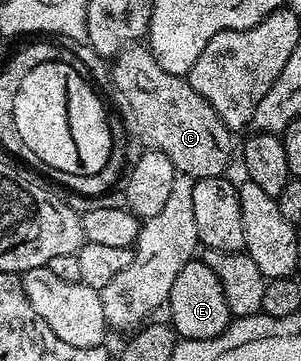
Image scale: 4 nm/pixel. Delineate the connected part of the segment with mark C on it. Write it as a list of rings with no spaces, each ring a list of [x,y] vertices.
[[[142,43],[127,45],[113,58],[111,65],[114,65],[110,69],[114,105],[126,124],[125,132],[131,138],[134,136],[143,150],[155,149],[168,155],[179,174],[193,179],[221,177],[227,172],[232,130],[190,86],[186,77],[168,75]]]

